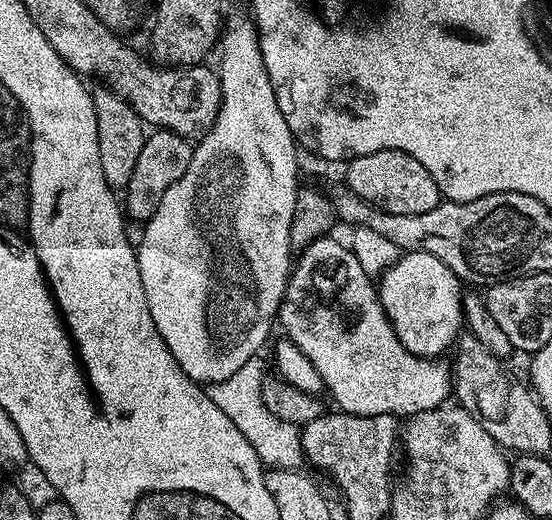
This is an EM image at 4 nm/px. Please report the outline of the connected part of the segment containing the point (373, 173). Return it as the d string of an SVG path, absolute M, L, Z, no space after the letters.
M401 150L357 154L347 166L347 189L353 190L359 198L388 214L430 212L442 201L438 184L434 184L434 176L430 176L430 172L426 172L426 168L422 168L422 164L414 160L414 156Z

